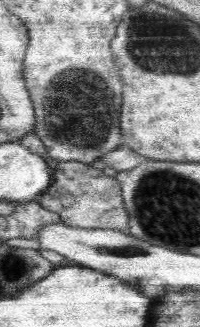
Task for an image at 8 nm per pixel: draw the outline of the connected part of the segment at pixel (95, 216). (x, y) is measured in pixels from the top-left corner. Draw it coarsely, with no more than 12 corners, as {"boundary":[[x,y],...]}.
{"boundary":[[59,161],[36,200],[66,224],[128,231],[120,183]]}

